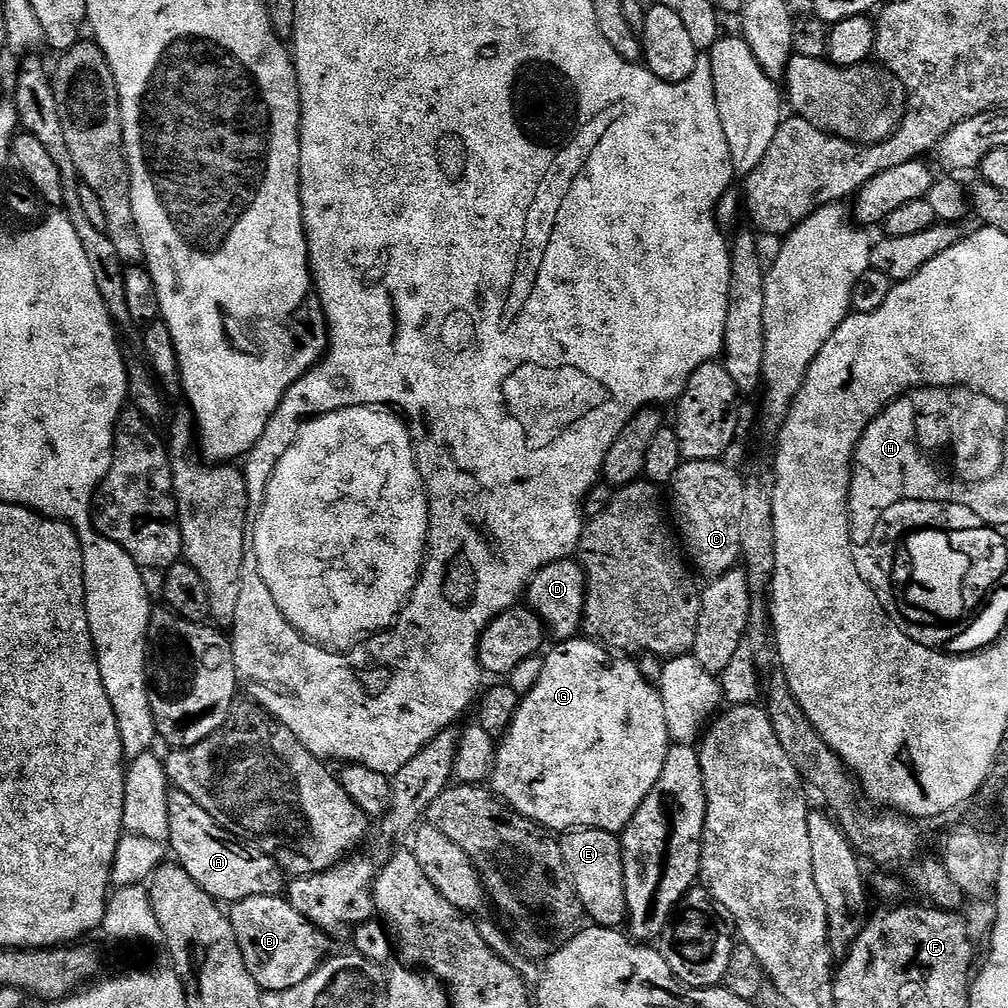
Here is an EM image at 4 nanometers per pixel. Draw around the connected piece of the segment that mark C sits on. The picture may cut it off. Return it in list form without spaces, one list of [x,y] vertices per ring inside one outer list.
[[[689,460],[681,464],[678,474],[675,475],[674,480],[670,485],[670,491],[672,491],[672,504],[670,500],[670,510],[672,510],[672,518],[677,528],[681,543],[683,544],[685,553],[691,562],[691,565],[695,568],[695,571],[702,575],[704,574],[708,580],[716,579],[720,576],[724,576],[734,567],[737,567],[737,564],[741,561],[743,552],[741,550],[741,534],[742,534],[742,518],[745,516],[745,481],[741,479],[740,475],[735,469],[727,467],[723,461],[715,460]]]

